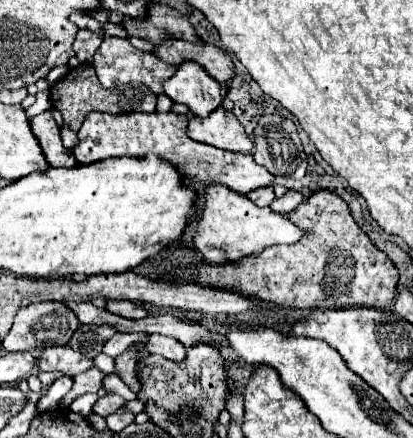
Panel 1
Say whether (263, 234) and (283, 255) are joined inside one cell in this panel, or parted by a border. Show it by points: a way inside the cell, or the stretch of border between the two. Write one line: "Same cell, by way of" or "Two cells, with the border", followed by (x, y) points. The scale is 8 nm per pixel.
Two cells, with the border (247, 257), (261, 254), (269, 247), (296, 244), (296, 242), (299, 242), (299, 239), (305, 238)

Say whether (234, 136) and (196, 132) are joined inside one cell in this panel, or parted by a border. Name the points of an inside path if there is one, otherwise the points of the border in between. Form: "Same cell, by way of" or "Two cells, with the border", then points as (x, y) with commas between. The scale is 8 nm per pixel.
Same cell, by way of (223, 130)

